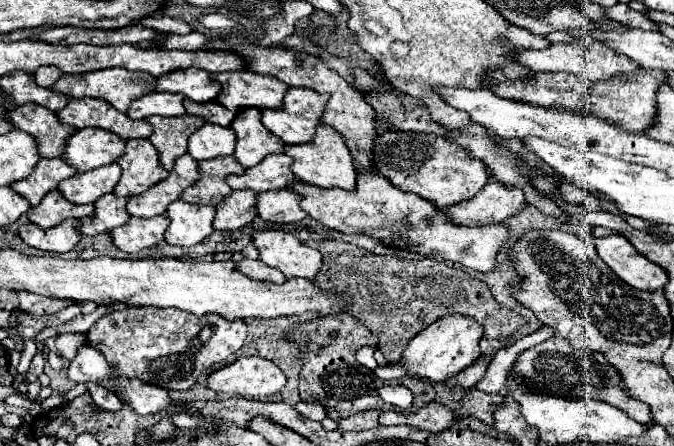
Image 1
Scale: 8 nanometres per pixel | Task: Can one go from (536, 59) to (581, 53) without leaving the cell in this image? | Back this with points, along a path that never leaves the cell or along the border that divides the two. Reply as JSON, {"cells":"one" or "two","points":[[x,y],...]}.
{"cells":"one","points":[[573,53]]}

